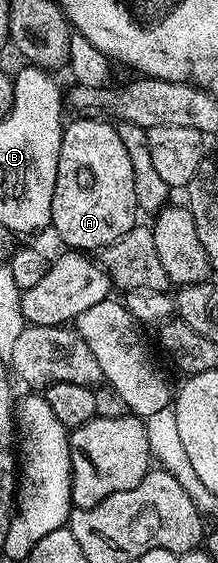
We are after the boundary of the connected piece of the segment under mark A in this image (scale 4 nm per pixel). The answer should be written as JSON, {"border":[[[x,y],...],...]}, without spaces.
{"border":[[[74,118],[63,127],[50,223],[67,249],[101,250],[128,234],[139,219],[138,192],[128,146],[113,123],[102,118]]]}

